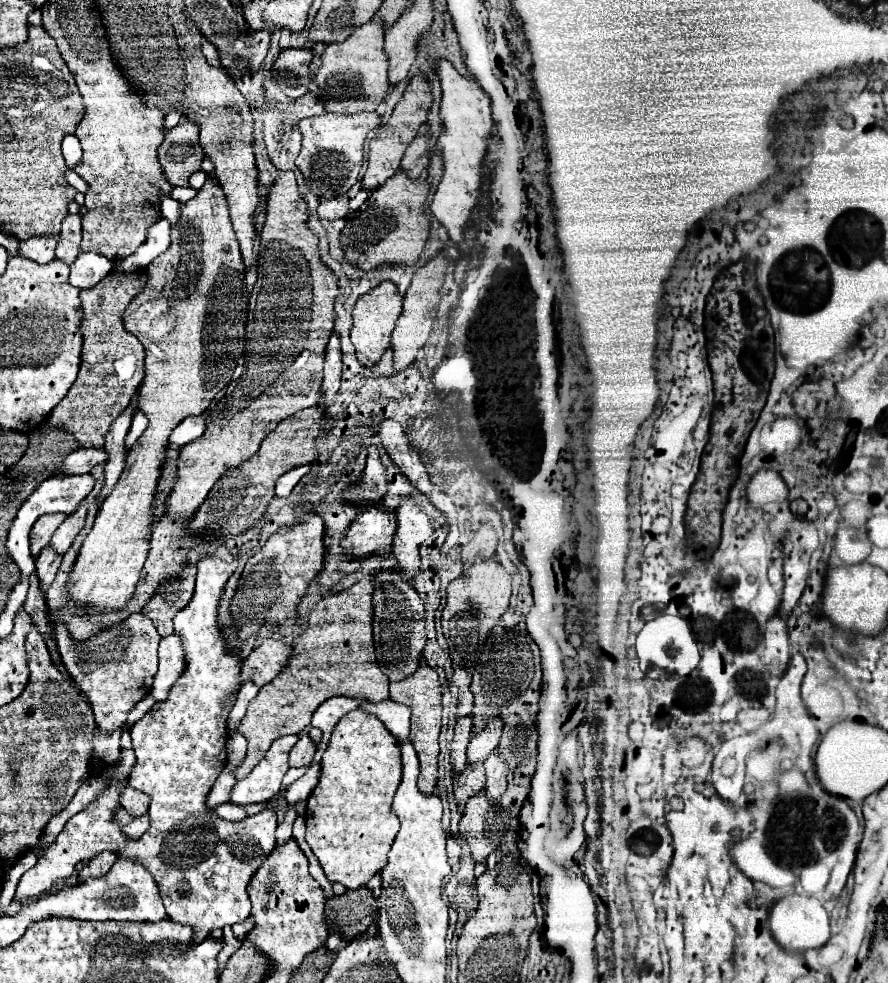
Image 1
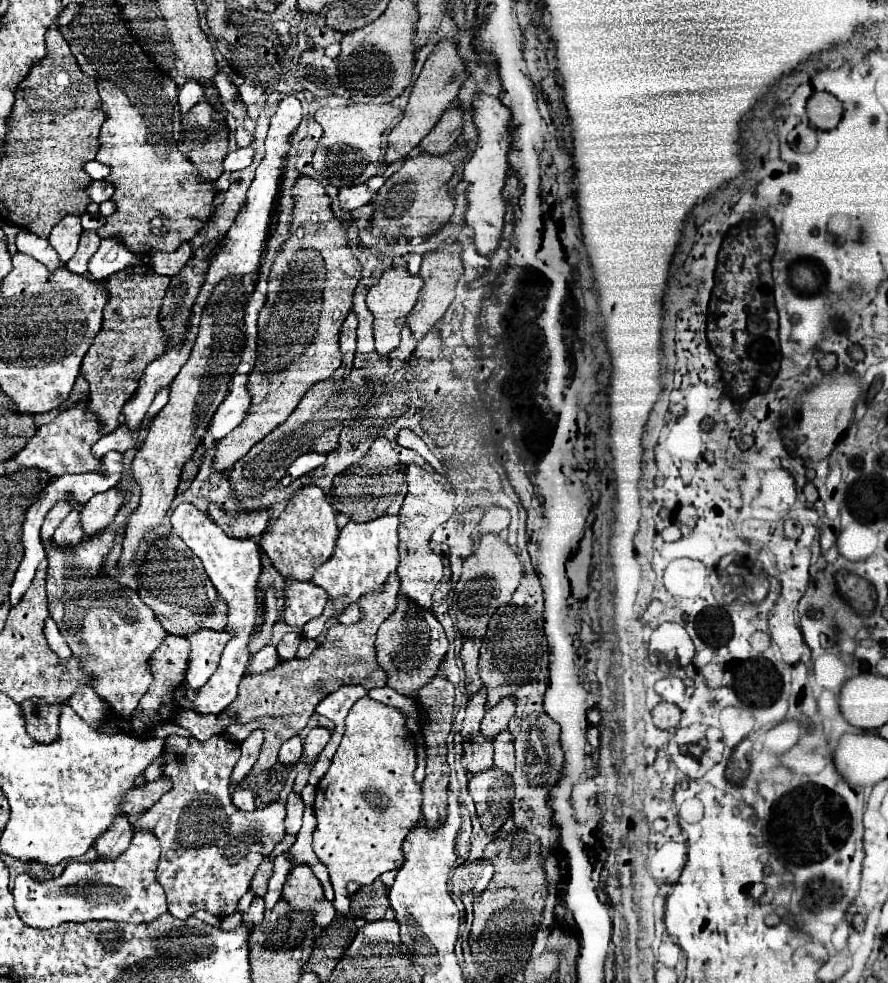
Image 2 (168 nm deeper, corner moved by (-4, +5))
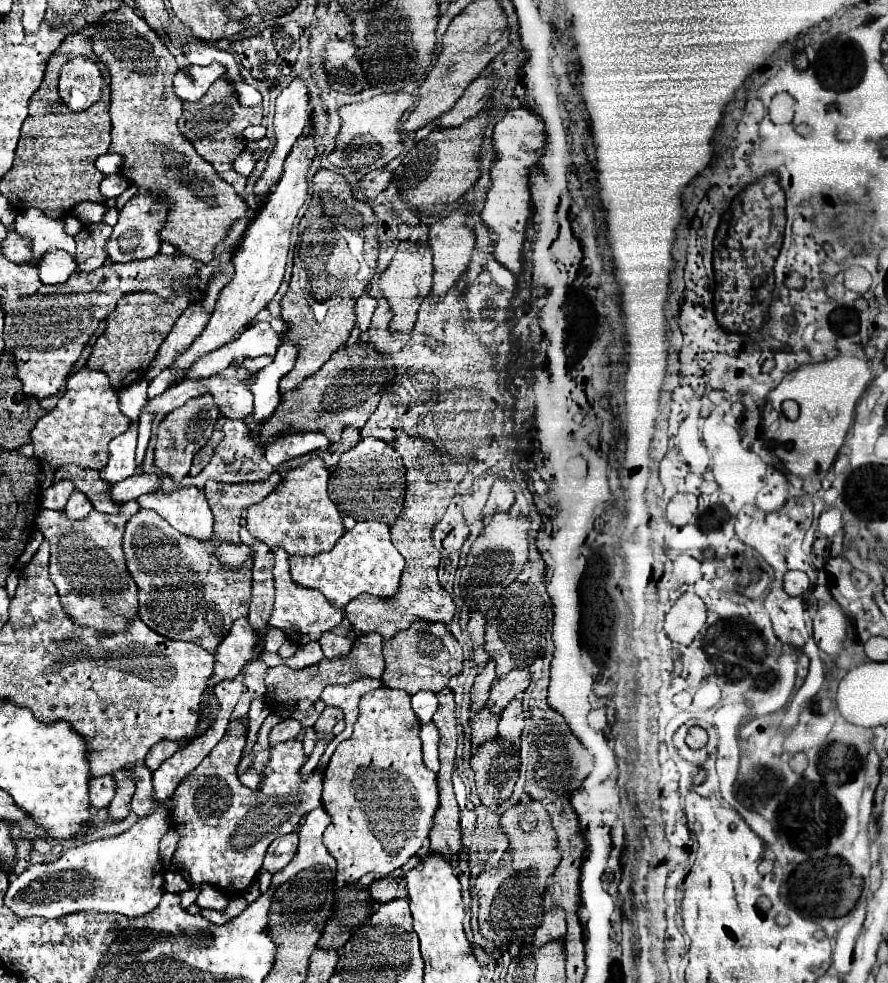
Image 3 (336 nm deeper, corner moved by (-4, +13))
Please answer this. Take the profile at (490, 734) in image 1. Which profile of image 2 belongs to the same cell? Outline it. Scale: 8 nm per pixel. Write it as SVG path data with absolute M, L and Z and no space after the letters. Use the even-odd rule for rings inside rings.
M512 697L500 699L500 703L496 707L486 711L480 733L488 735L488 737L496 737L502 729L508 727L508 721L514 715L514 709L516 709L516 699L512 699Z

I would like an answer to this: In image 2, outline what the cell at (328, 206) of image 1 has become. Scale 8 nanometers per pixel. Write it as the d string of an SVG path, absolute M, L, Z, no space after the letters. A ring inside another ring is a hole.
M354 185L354 187L348 187L348 189L340 189L340 207L344 211L352 211L352 209L358 209L366 203L370 203L372 199L372 191L368 189L368 185Z

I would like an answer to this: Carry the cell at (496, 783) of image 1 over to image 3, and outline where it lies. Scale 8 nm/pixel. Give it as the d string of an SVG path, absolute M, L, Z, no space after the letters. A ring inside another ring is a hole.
M520 699L510 701L510 705L500 713L498 721L498 737L500 741L516 743L520 737L520 731L524 727L524 715L522 715L522 705Z

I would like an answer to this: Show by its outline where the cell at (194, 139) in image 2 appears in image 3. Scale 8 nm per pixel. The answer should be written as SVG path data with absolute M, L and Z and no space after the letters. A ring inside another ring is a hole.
M218 79L216 83L212 83L212 87L206 91L202 99L198 99L196 103L184 103L184 113L178 119L178 127L180 133L192 143L196 153L200 153L218 171L218 175L236 189L236 193L242 193L246 177L236 173L232 169L232 163L246 149L246 139L242 131L248 125L258 125L260 121L262 121L262 105L258 107L238 105L236 97L232 95L230 83L226 79Z

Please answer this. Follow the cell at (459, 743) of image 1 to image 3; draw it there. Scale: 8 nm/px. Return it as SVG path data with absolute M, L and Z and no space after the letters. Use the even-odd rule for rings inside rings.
M490 661L484 671L474 679L474 685L472 685L472 703L470 703L470 709L476 713L480 711L482 707L486 707L486 699L488 699L488 693L490 693L490 685L494 681L494 663Z

